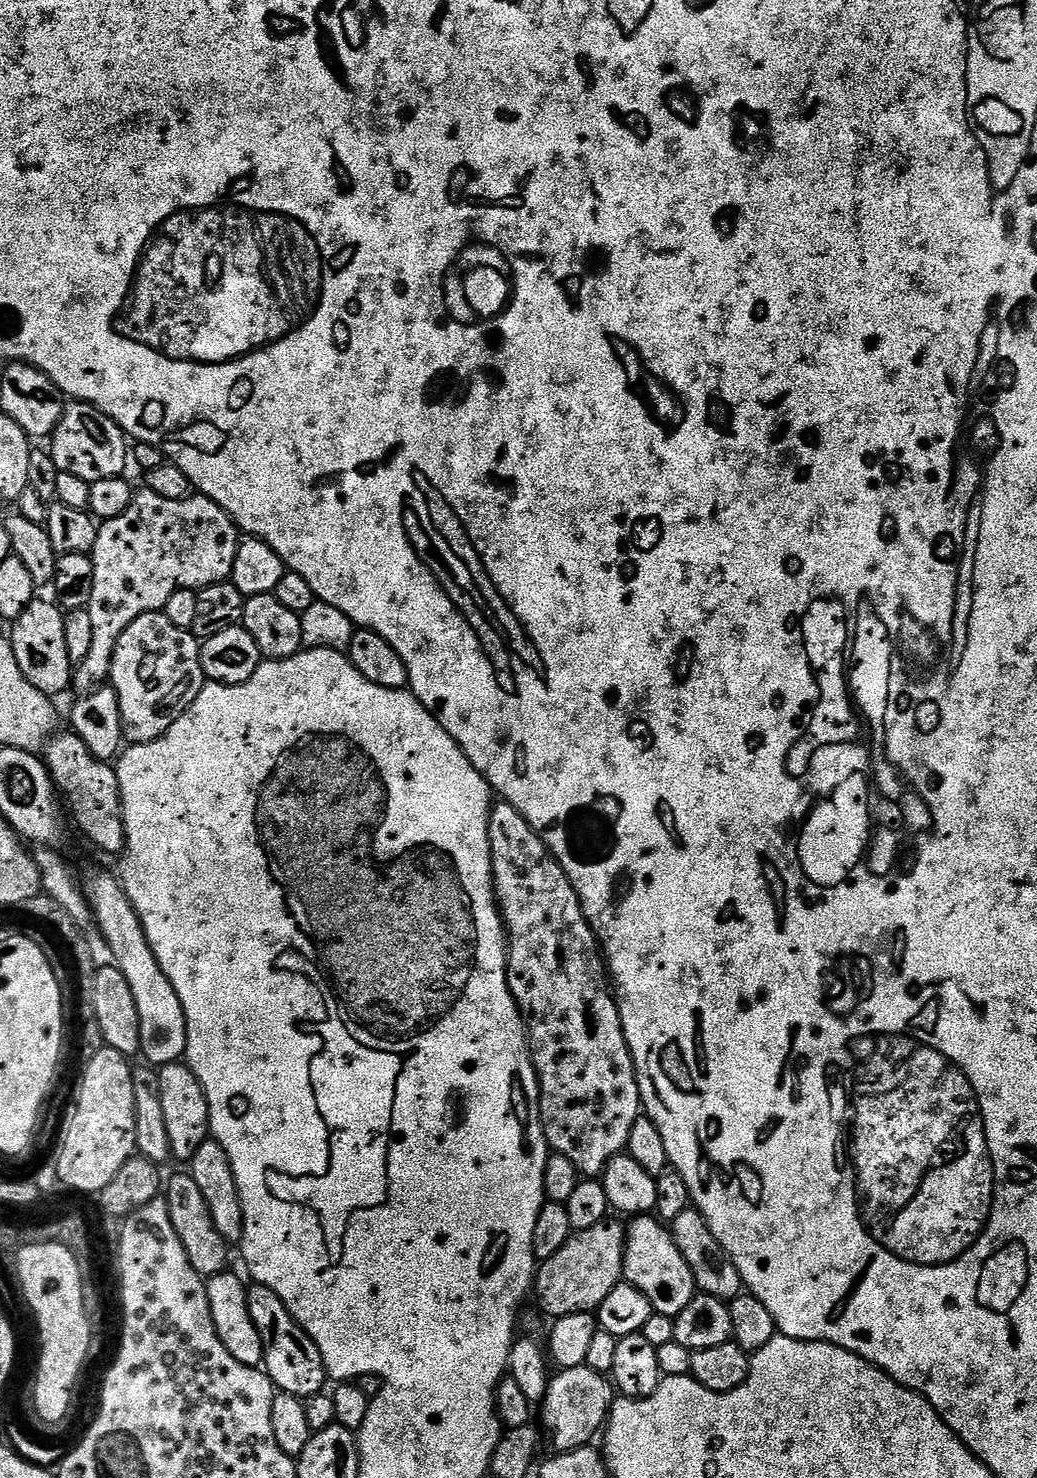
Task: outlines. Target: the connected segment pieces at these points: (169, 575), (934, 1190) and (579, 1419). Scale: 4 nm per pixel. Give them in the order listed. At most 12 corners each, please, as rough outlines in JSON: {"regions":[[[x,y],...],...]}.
{"regions":[[[137,491],[91,550],[86,696],[170,594],[223,584],[242,536],[213,500]],[[984,1122],[888,1226],[911,1264],[951,1264],[988,1224],[996,1175]],[[587,1366],[557,1371],[538,1412],[557,1453],[603,1433],[614,1385]]]}

